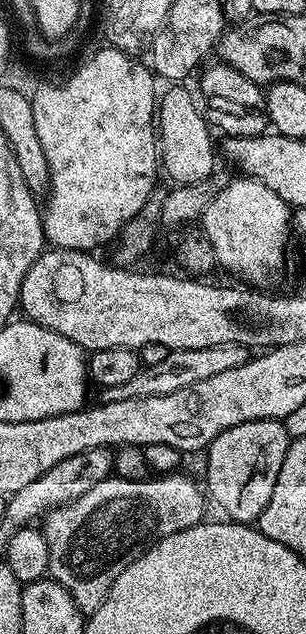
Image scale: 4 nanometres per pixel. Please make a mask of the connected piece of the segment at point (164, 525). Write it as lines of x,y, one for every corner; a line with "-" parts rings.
163,473
145,479
112,477
93,485
89,493
67,506
56,507
42,520
41,530
49,541
50,578
69,592
80,611
96,611
113,589
113,581
155,543
204,522
204,488
183,474

